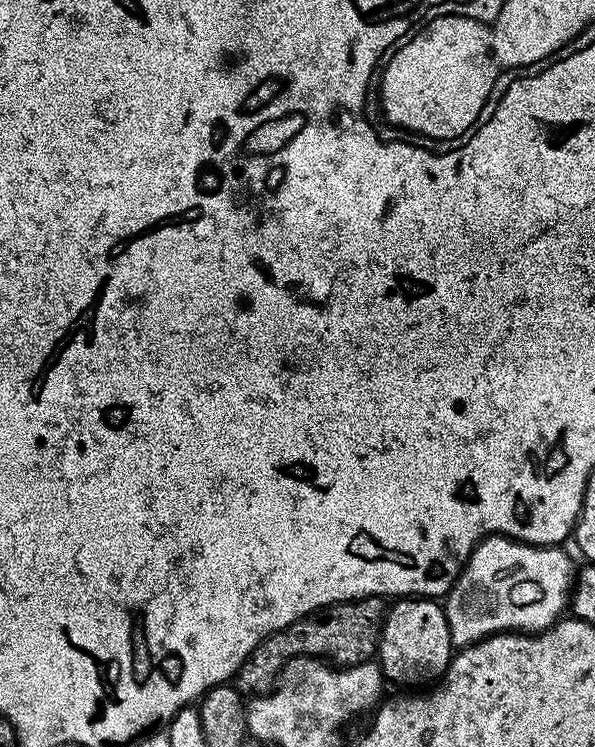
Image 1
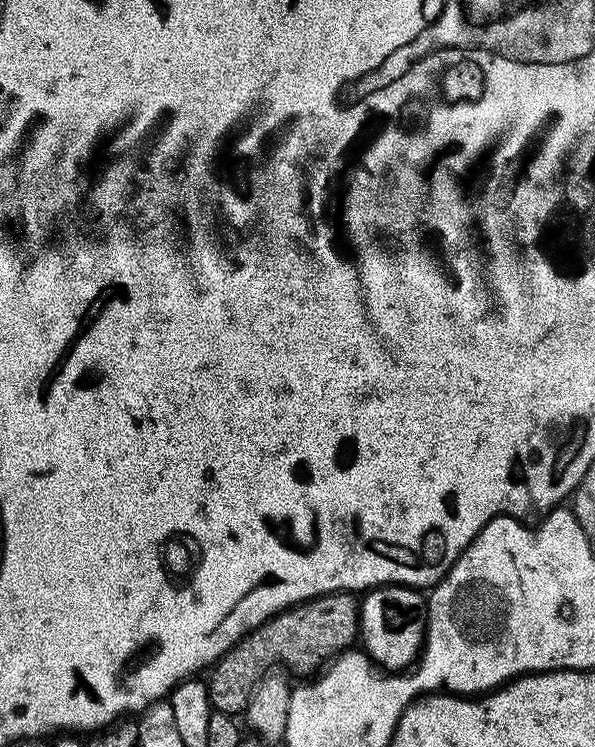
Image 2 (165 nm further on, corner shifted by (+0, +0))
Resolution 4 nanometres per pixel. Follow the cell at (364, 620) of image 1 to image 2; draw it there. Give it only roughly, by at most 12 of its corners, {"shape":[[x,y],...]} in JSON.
{"shape":[[328,592],[242,637],[206,676],[233,718],[277,666],[319,673],[357,643],[360,600]]}

